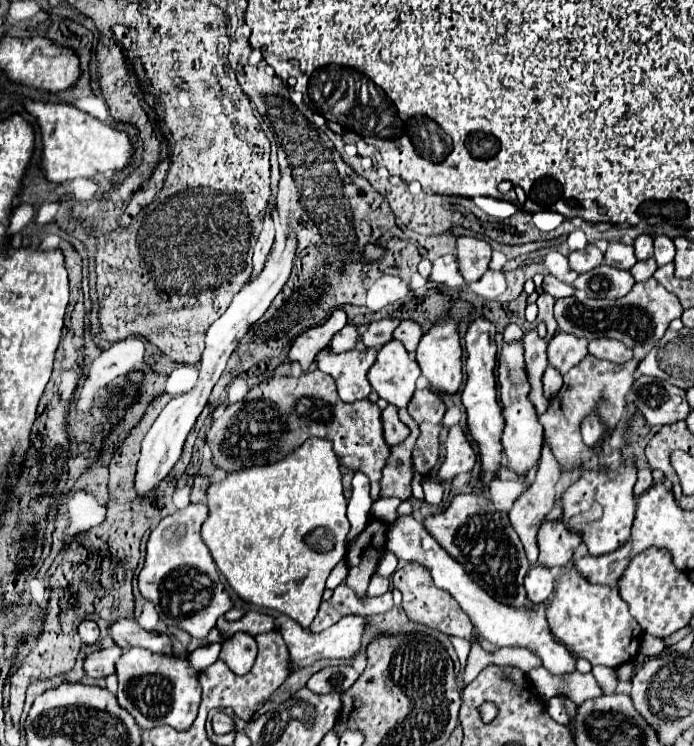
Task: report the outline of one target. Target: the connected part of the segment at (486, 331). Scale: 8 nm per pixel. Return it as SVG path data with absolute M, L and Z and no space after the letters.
M475 318L465 332L465 350L467 350L467 382L461 394L463 406L467 408L467 424L473 440L479 446L479 456L483 464L483 476L481 482L489 484L495 478L495 472L501 466L501 434L503 434L503 416L501 408L497 404L497 390L495 390L495 324L487 318Z

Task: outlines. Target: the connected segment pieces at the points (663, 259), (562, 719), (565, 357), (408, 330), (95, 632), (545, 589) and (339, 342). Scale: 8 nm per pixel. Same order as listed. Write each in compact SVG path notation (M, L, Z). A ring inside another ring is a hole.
M657 236L655 238L655 260L659 266L665 266L673 262L675 258L675 244L669 236Z
M553 697L546 703L546 710L557 723L568 724L569 715L558 697Z
M555 334L555 338L547 346L547 356L549 364L557 368L561 374L567 374L573 366L577 366L589 352L587 352L587 340L577 338L571 334Z
M403 320L403 322L395 328L393 338L399 340L399 342L403 342L405 350L413 354L413 352L417 350L419 340L421 340L421 328L419 328L419 324L415 324L413 320Z
M83 620L79 624L79 634L81 634L81 640L85 640L85 642L91 644L93 640L99 638L99 626L93 620Z
M537 564L527 572L525 590L533 604L541 604L543 600L547 600L553 594L553 588L555 588L555 576L547 566Z
M347 324L345 328L341 328L329 342L329 352L347 352L347 350L353 350L355 344L359 340L359 332L357 332L357 326L353 324Z

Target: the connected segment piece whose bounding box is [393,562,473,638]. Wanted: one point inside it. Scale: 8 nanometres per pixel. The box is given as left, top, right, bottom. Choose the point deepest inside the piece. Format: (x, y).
(423, 602)

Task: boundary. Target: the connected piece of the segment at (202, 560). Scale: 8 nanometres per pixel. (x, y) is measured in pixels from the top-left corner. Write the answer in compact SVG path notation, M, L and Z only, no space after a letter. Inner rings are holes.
M189 504L187 508L163 518L149 536L145 566L137 576L139 592L157 606L159 618L167 626L177 626L199 640L207 638L217 618L233 608L233 600L219 578L209 548L199 536L205 516L205 504Z

